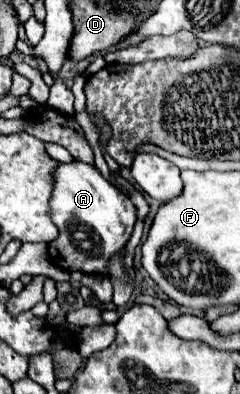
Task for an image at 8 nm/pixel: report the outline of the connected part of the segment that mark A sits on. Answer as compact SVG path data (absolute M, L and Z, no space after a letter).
M81 160L67 164L57 162L53 172L49 216L59 228L59 236L47 244L51 262L63 270L79 270L87 274L105 274L107 260L129 240L137 220L133 202L105 180L95 164L85 164Z

